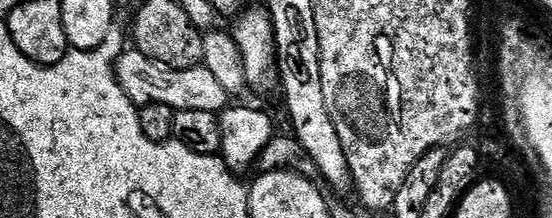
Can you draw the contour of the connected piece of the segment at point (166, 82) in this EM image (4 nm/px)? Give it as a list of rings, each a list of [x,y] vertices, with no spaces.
[[[138,50],[124,51],[115,64],[115,77],[119,79],[119,85],[125,90],[125,94],[136,106],[145,104],[164,104],[174,108],[176,112],[185,110],[205,110],[206,112],[222,113],[228,107],[229,95],[225,87],[217,82],[217,78],[204,66],[198,68],[170,68],[153,58],[149,58],[144,52]]]

